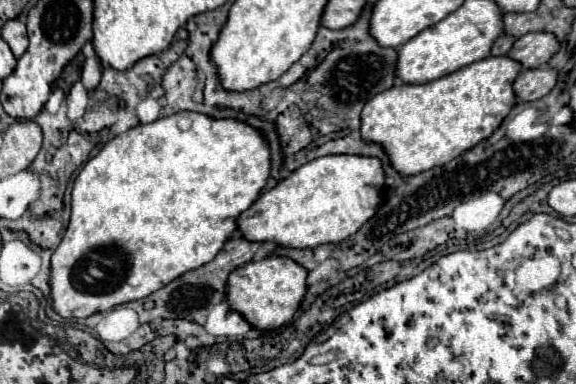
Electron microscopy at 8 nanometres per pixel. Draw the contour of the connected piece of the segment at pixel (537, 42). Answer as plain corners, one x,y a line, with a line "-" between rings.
526,33
524,37
516,39
508,57
520,61
524,69
534,69
546,67
548,61
558,53
558,49
560,41
556,41
552,33

